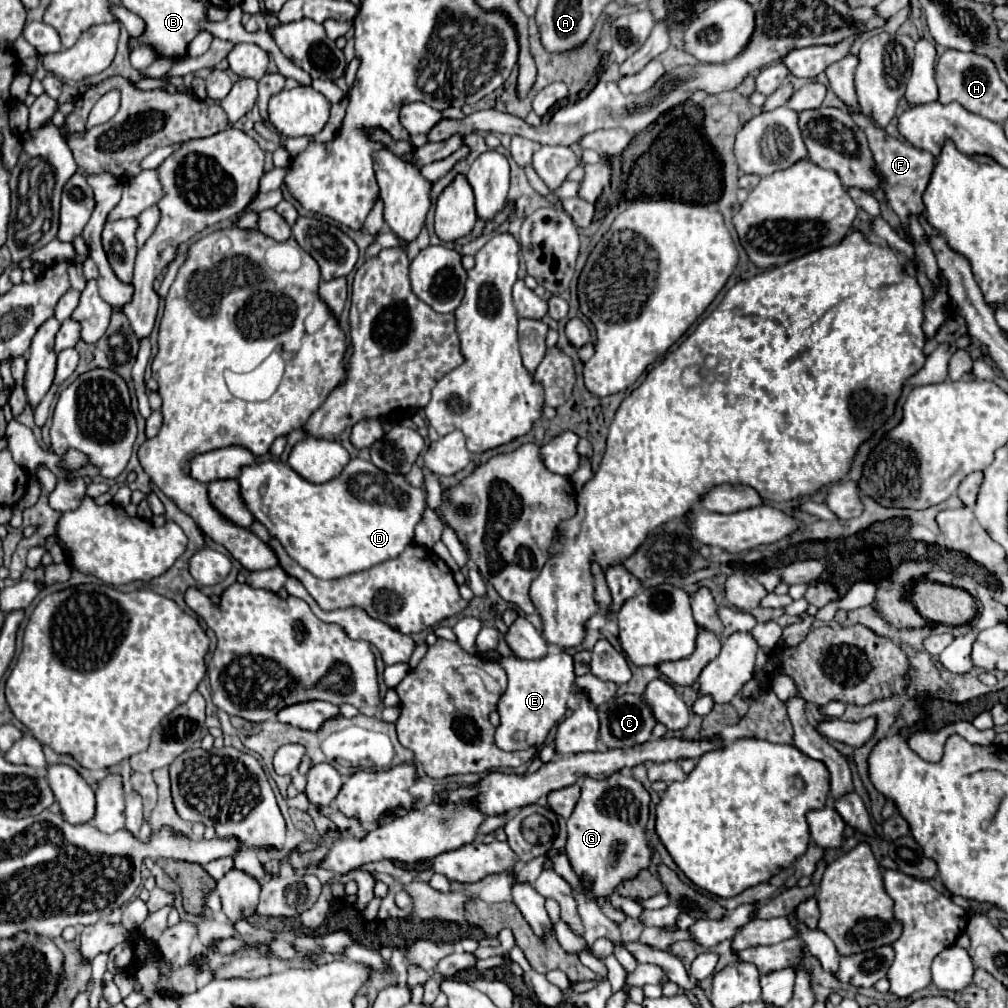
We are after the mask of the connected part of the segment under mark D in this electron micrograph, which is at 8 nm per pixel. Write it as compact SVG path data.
M350 459L340 477L322 485L302 479L296 471L280 461L266 461L244 467L238 483L242 499L252 515L268 527L272 537L280 539L286 553L294 561L320 579L346 577L396 559L406 549L406 545L414 541L414 527L424 519L426 509L426 489L412 487L404 475L382 473L364 459Z

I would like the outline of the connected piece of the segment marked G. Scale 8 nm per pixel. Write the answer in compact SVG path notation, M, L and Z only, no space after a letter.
M614 773L602 781L592 777L582 781L582 795L568 819L564 853L574 873L588 883L588 889L580 889L586 899L606 899L610 903L610 895L616 893L622 881L636 879L640 871L652 865L654 847L646 837L648 811L650 795L642 783L630 775Z

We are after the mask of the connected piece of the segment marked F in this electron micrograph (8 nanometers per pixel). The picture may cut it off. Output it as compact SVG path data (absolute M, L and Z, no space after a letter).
M856 113L854 115L854 121L856 125L868 135L868 143L870 143L870 151L872 151L872 157L874 157L874 163L876 163L876 173L882 177L882 191L886 193L886 199L888 199L888 205L896 211L896 215L902 219L904 223L904 229L906 229L906 221L908 221L908 215L910 213L922 213L924 211L924 203L922 203L922 195L928 187L928 181L930 181L930 175L934 171L934 157L922 149L916 149L912 145L906 145L906 143L900 143L898 139L894 137L888 137L884 133L884 129L876 127L868 117Z

